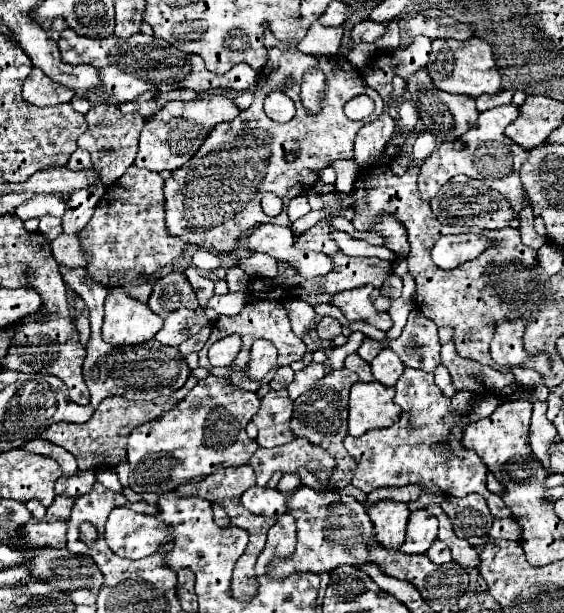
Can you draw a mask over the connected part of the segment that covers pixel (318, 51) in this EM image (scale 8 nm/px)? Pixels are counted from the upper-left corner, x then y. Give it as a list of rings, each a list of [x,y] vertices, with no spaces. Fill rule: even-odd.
[[[312,23],[306,37],[298,43],[298,51],[314,57],[330,57],[338,53],[342,39],[342,27],[324,27],[320,23]]]

